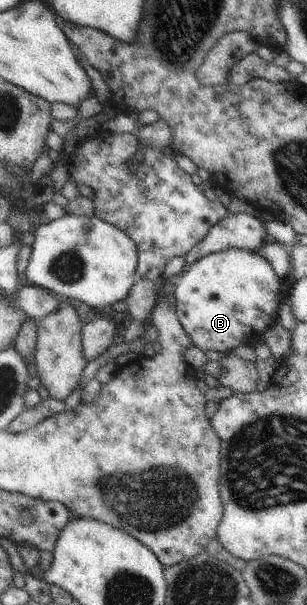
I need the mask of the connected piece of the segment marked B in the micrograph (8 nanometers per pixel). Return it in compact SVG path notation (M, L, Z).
M234 247L211 253L194 263L185 270L172 291L178 321L194 345L204 352L208 350L227 352L240 345L257 344L266 329L277 321L282 285L283 280L276 275L268 259L256 250L248 251Z

